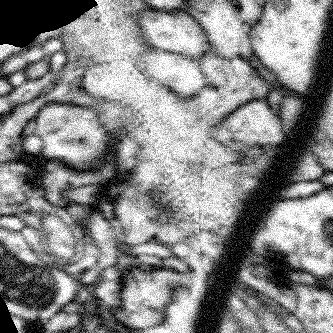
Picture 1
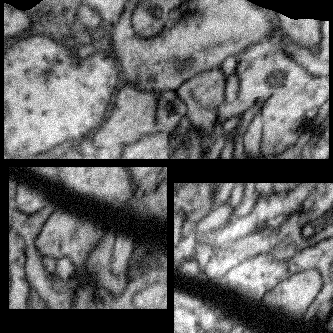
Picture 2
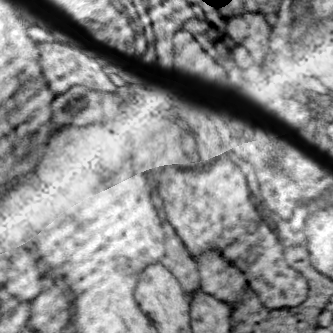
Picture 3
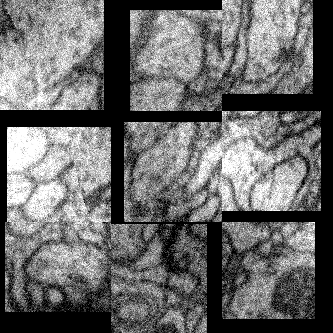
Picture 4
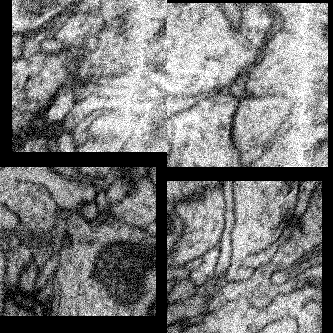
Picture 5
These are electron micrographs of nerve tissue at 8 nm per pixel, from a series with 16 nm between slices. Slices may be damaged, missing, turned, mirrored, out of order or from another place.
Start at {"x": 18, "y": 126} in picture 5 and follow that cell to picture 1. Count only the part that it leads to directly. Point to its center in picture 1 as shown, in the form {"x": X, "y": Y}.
{"x": 71, "y": 136}

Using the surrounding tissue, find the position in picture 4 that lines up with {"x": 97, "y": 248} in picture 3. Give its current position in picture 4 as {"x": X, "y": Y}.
{"x": 31, "y": 16}

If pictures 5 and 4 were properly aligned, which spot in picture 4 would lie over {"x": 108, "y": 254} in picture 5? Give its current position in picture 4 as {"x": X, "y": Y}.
{"x": 290, "y": 282}

